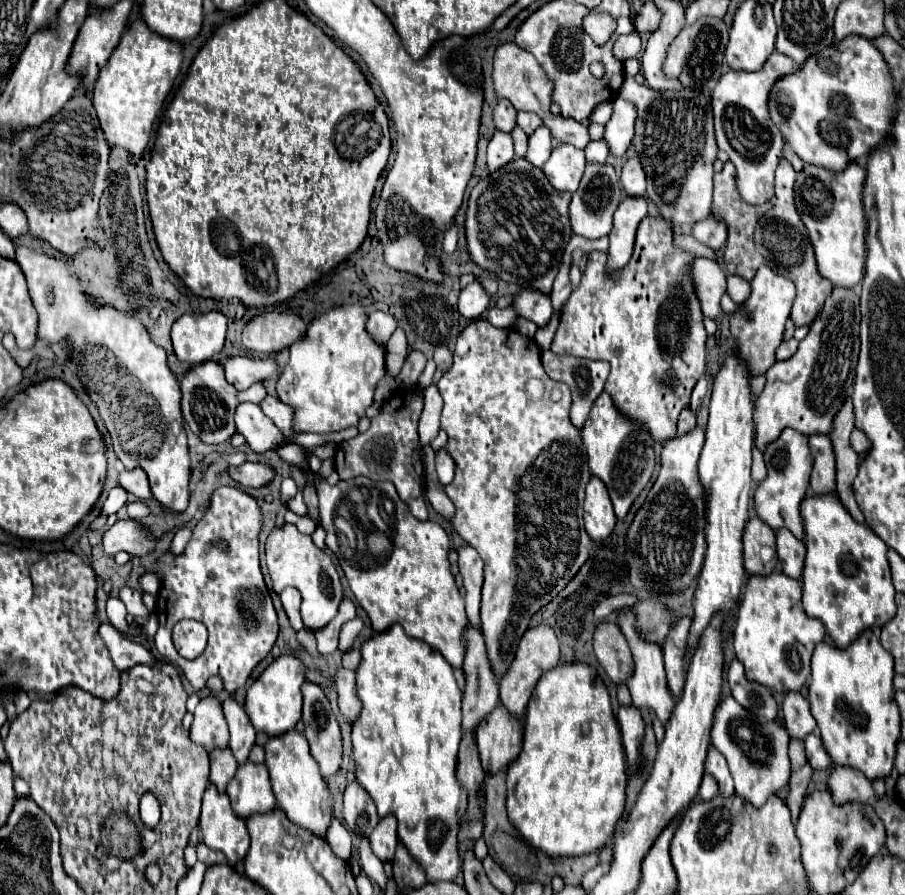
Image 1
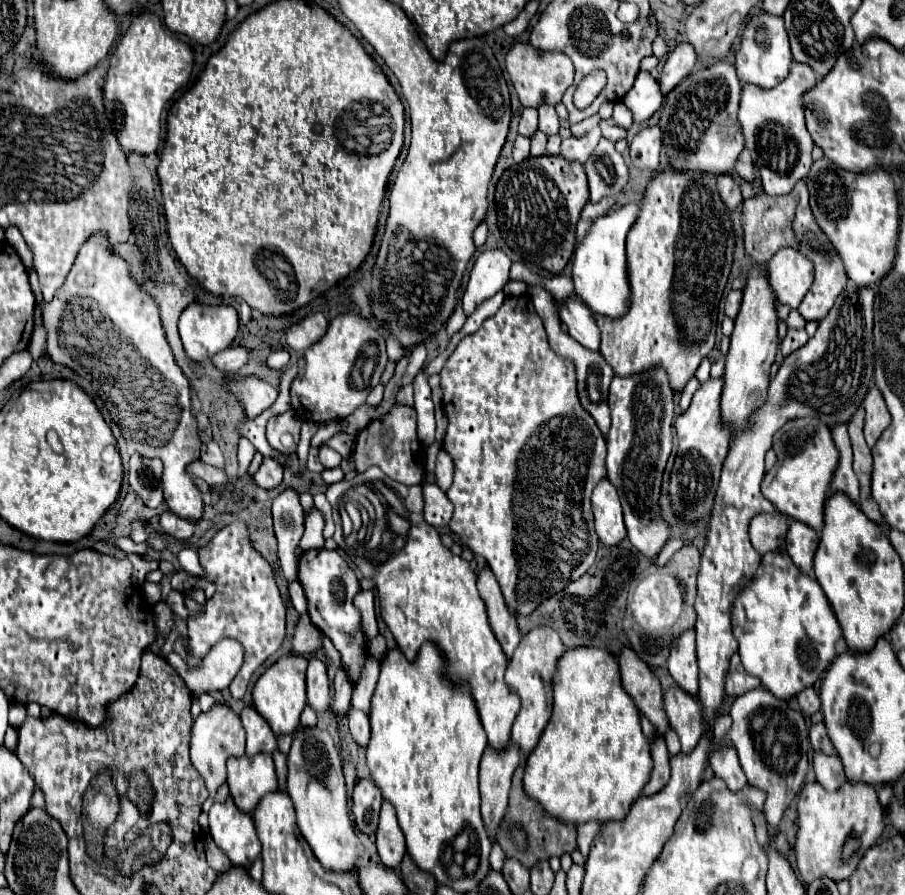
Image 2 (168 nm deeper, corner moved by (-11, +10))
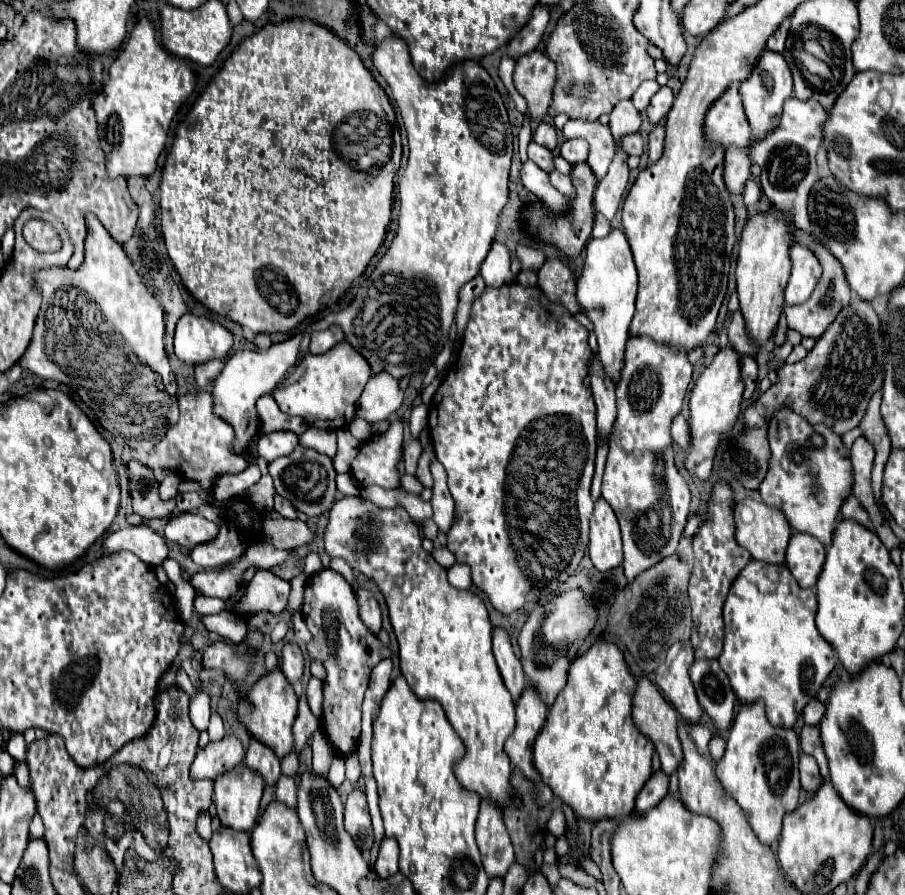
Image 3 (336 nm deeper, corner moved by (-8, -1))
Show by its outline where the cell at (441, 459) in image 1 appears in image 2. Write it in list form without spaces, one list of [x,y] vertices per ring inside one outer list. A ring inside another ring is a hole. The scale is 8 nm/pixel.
[[[443,449],[439,451],[439,455],[437,455],[437,469],[435,469],[435,473],[437,473],[437,485],[443,489],[443,491],[447,491],[449,487],[451,487],[451,481],[453,481],[453,459],[447,455],[447,453],[443,453]]]

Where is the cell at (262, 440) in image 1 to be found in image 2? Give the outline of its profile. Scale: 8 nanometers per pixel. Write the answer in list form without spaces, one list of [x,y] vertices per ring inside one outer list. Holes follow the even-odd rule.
[[[287,411],[269,419],[267,423],[267,443],[281,453],[295,453],[299,445],[301,417],[295,411]]]

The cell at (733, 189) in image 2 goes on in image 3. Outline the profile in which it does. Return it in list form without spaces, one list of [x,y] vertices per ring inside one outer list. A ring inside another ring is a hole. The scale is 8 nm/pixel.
[[[748,150],[728,152],[728,156],[724,156],[724,184],[730,196],[742,194],[748,178],[750,178]]]

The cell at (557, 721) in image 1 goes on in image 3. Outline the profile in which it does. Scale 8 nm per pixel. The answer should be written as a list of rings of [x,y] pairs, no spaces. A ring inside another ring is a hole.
[[[594,644],[586,654],[574,658],[570,662],[568,670],[568,682],[562,688],[562,692],[556,696],[546,724],[540,730],[532,762],[538,770],[542,782],[552,790],[556,798],[560,798],[564,804],[568,804],[578,818],[584,818],[588,822],[598,822],[604,818],[624,818],[634,810],[636,796],[640,788],[646,784],[646,780],[652,774],[652,742],[640,734],[640,730],[634,726],[632,720],[632,692],[634,692],[636,680],[630,674],[622,652],[614,644]]]

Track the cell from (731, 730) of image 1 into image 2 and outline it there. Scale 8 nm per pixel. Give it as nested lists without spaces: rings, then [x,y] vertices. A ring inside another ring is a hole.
[[[759,687],[759,689],[751,689],[745,695],[737,697],[731,705],[731,719],[733,725],[727,731],[727,735],[723,737],[725,745],[731,745],[737,755],[739,755],[739,763],[749,779],[749,785],[761,789],[767,793],[763,811],[765,811],[765,819],[769,823],[769,827],[777,827],[785,809],[789,807],[789,803],[795,799],[795,795],[799,793],[803,781],[805,781],[805,773],[809,769],[809,729],[807,729],[807,721],[803,717],[803,713],[799,713],[799,709],[793,709],[789,703],[775,699],[767,689]]]

